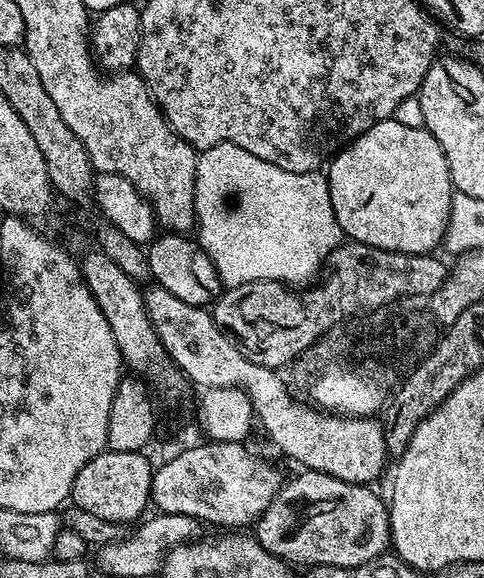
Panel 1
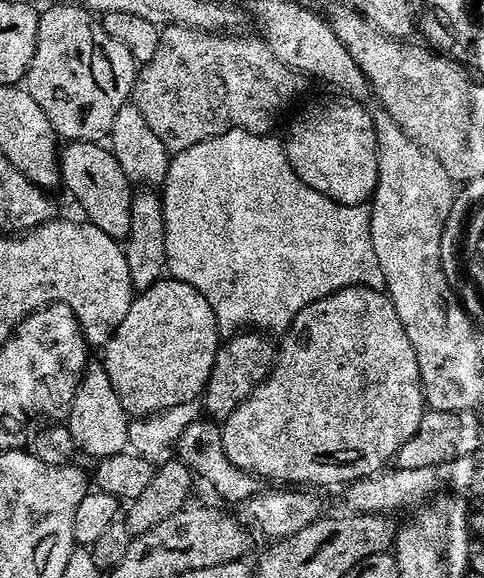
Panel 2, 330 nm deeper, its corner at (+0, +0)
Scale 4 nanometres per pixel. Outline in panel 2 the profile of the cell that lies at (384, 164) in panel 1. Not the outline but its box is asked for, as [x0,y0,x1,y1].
[282,103,378,204]

